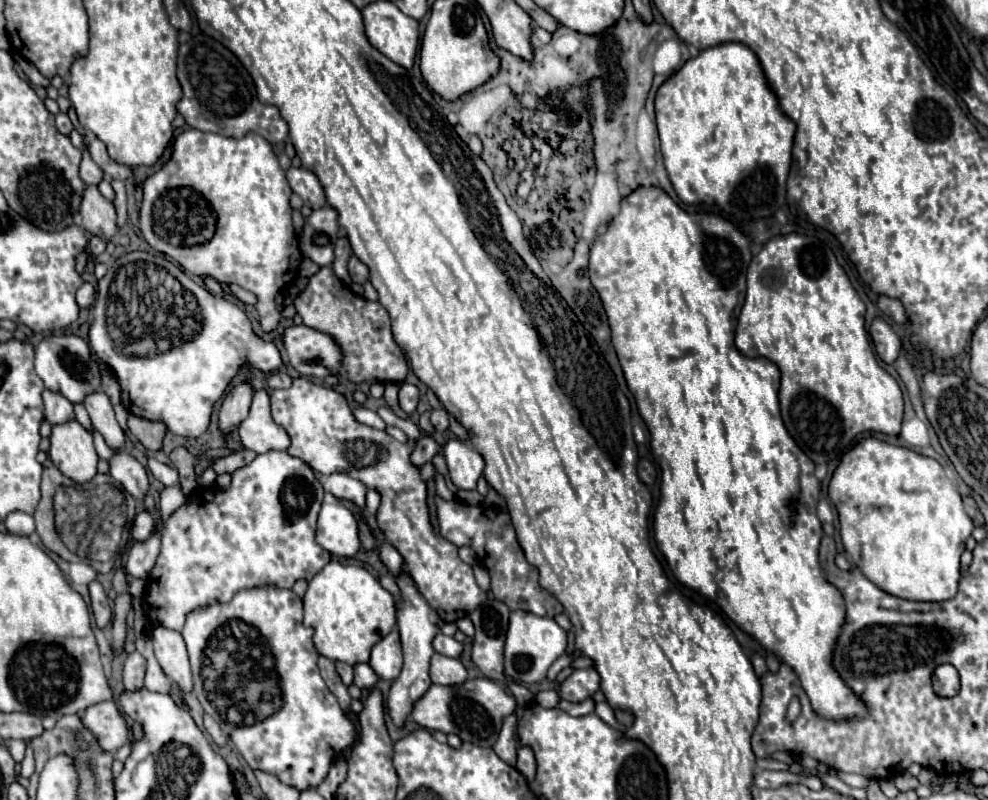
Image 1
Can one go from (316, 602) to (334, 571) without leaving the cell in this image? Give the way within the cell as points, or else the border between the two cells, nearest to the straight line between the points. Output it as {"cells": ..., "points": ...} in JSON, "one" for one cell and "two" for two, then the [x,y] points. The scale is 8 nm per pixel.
{"cells":"one","points":[[323,602]]}

